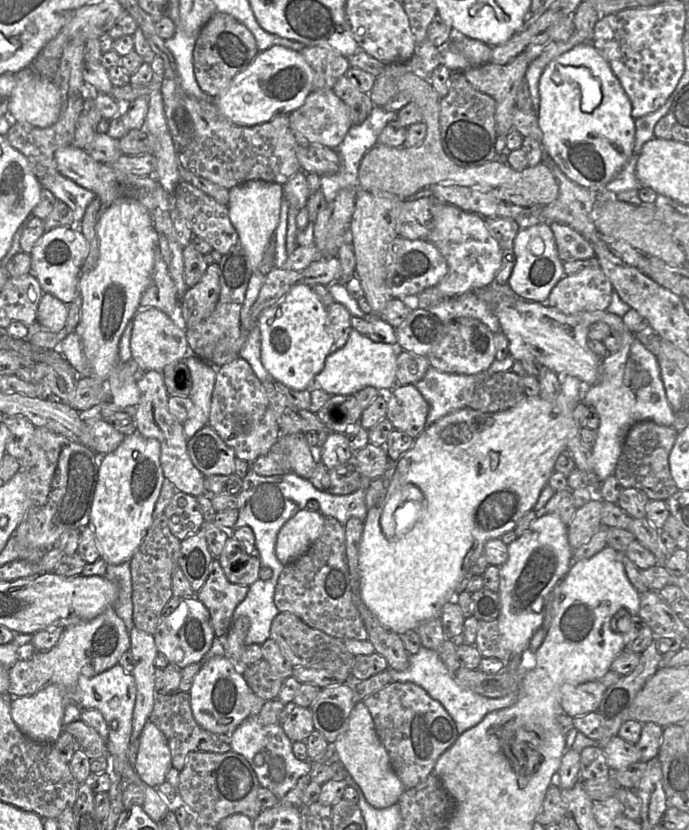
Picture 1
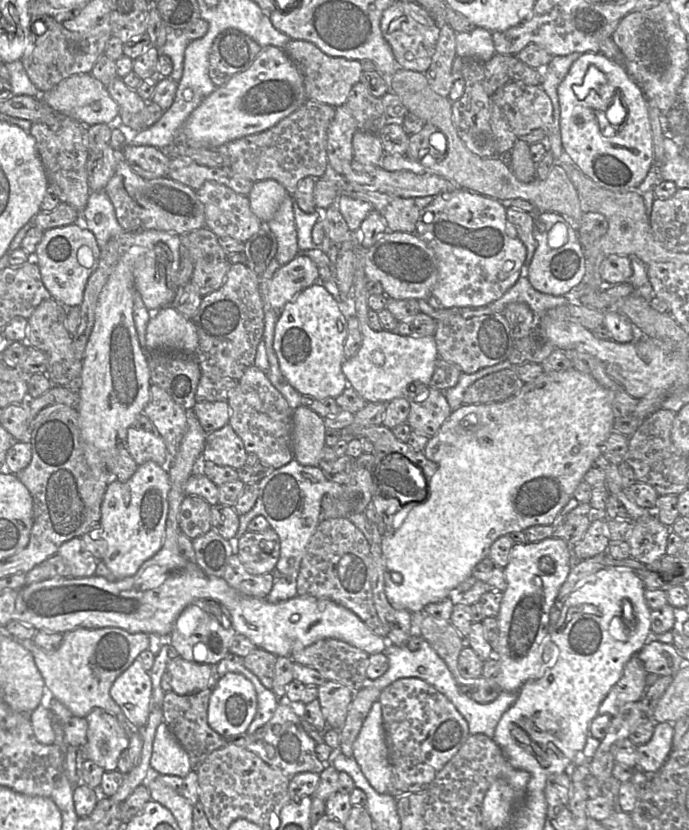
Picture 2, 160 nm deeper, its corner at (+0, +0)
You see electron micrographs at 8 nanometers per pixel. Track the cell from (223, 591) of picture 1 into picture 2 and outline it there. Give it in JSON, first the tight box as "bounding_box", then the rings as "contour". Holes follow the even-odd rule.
{"bounding_box":[222,554,273,598],"contour":[[[232,554],[228,559],[222,578],[240,593],[256,598],[266,598],[273,586],[271,573],[249,573],[236,554]]]}

